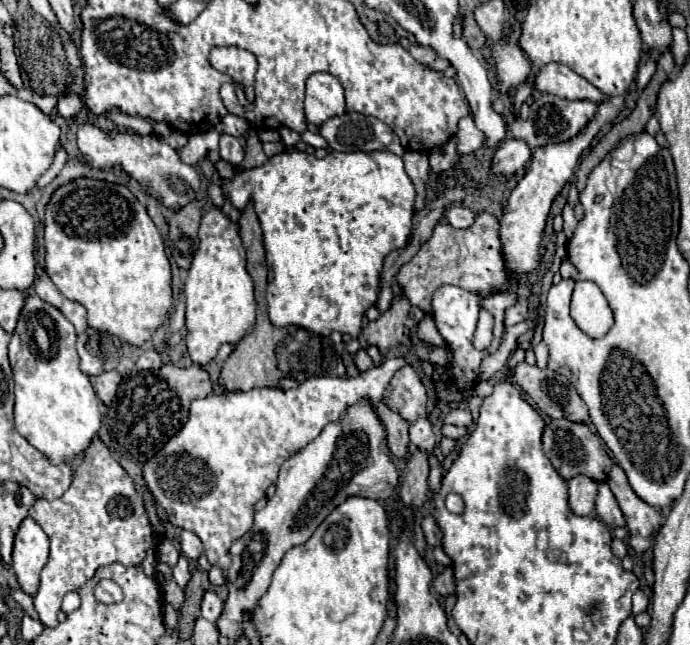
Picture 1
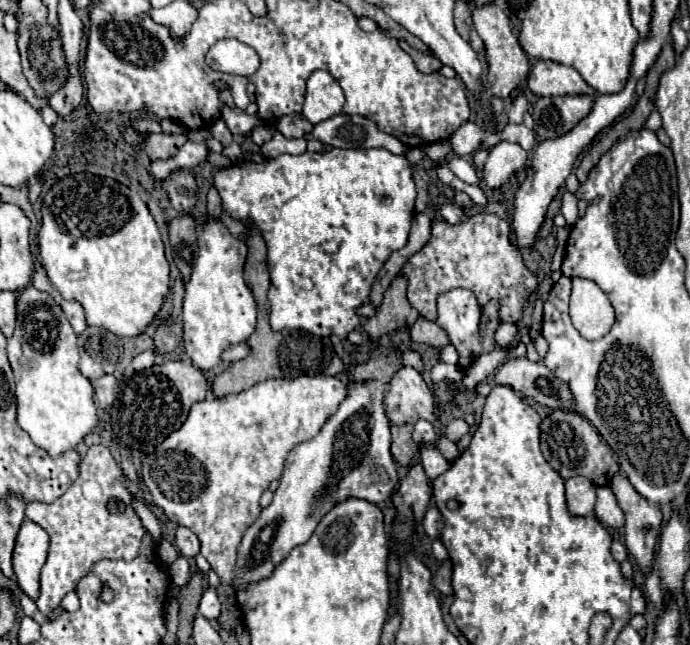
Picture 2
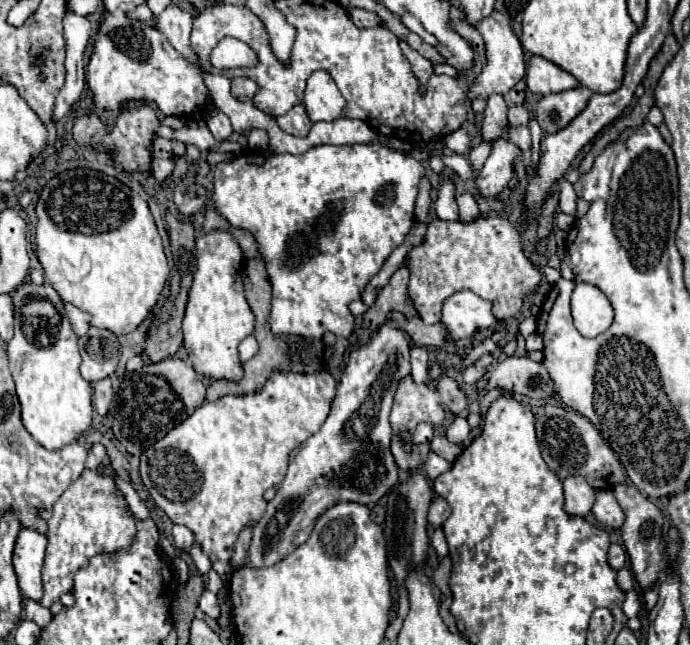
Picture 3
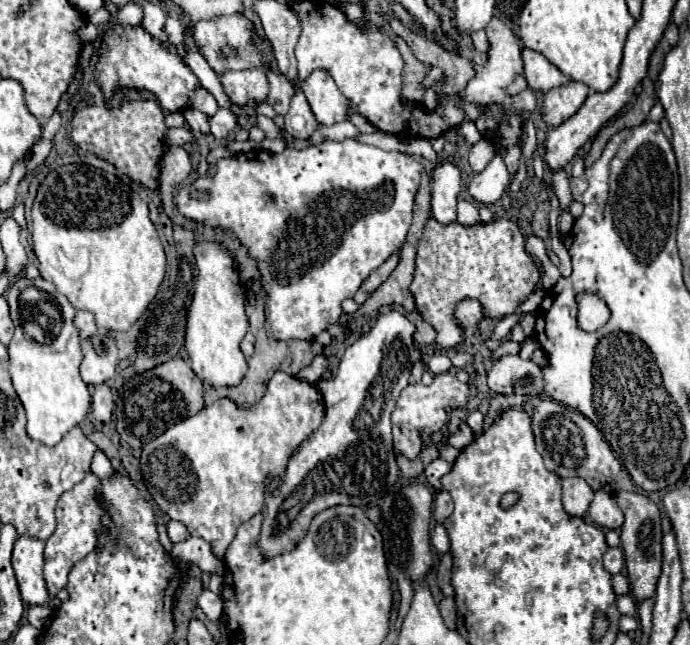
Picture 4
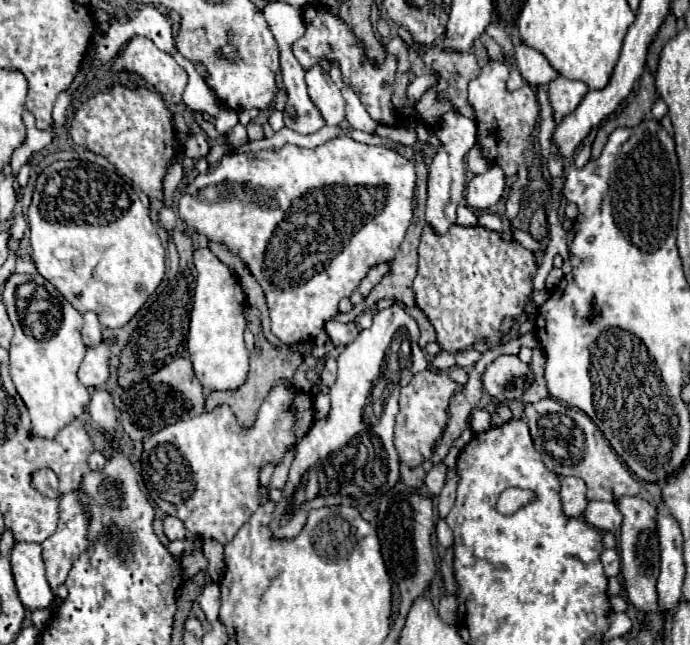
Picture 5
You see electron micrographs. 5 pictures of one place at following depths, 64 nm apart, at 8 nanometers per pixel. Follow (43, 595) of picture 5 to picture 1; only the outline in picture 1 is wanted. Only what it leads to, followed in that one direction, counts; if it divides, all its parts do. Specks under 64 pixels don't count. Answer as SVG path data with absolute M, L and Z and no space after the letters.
M26 518L14 540L14 552L12 552L12 568L20 582L20 588L34 596L40 586L40 572L48 562L48 536L42 530L42 526L34 518Z

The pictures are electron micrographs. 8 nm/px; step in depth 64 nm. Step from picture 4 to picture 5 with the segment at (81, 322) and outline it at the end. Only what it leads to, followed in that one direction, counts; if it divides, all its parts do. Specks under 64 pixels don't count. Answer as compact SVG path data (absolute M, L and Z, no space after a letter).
M84 312L84 326L82 326L82 342L88 344L98 344L100 342L100 334L102 334L102 326L98 322L98 316L94 312Z

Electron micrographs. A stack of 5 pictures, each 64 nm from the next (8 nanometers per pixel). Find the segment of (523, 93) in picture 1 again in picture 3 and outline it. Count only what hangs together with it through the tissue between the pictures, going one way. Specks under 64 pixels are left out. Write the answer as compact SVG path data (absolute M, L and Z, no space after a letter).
M520 104L509 108L508 124L512 126L527 126L529 122L529 112L526 105Z

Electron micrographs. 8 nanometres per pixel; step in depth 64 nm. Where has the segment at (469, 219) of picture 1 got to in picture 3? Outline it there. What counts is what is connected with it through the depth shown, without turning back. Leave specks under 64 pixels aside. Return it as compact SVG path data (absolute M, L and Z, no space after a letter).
M446 178L438 190L436 216L440 220L458 220L458 206L454 202L454 184L452 178Z

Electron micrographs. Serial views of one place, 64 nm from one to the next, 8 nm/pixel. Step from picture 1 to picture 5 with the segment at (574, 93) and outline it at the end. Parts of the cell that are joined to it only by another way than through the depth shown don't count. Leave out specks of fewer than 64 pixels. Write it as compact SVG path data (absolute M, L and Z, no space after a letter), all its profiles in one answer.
M526 44L516 46L516 66L524 76L524 80L534 88L548 86L552 80L560 76L540 52L536 52L534 48L528 48Z

